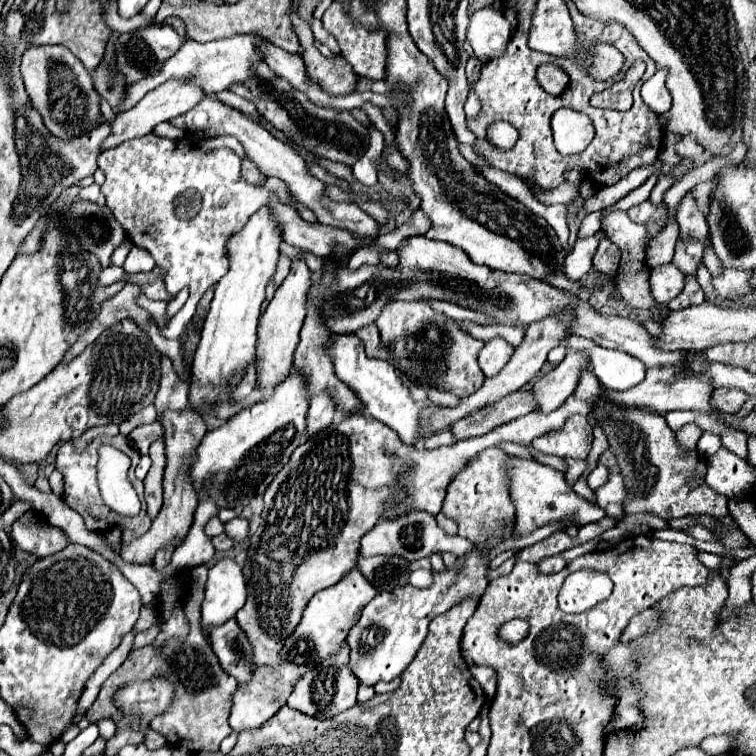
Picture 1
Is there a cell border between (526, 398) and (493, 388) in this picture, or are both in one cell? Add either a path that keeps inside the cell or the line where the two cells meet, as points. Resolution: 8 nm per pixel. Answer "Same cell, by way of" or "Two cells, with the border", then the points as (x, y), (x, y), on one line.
Two cells, with the border (450, 428), (456, 421), (471, 415), (474, 411), (479, 411), (485, 406), (500, 400), (504, 395), (521, 389)

